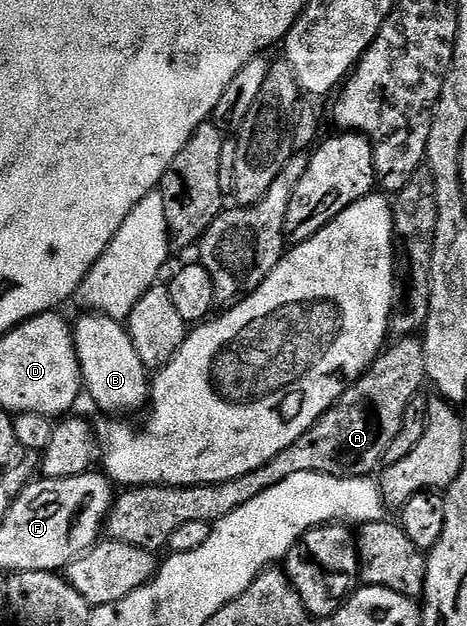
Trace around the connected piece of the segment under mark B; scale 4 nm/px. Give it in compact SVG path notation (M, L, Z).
M93 312L83 313L83 318L73 323L76 356L82 369L82 385L85 393L102 410L107 410L110 416L126 416L129 410L138 410L150 401L151 375L148 373L144 360L136 353L136 348L130 339L129 329L117 318L107 318L105 314Z

